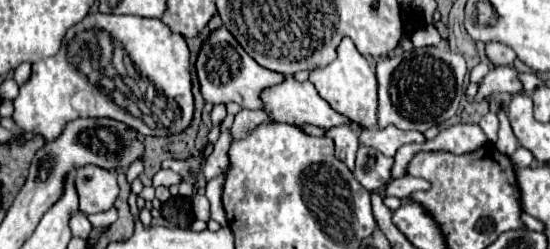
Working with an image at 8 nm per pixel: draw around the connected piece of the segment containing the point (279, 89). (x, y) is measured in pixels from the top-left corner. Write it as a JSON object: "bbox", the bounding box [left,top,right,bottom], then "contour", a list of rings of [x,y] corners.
{"bbox":[262,75,360,131],"contour":[[[288,75],[282,83],[272,85],[270,89],[262,91],[262,103],[264,111],[274,119],[274,121],[284,121],[284,123],[294,123],[294,125],[304,125],[312,123],[318,127],[336,127],[336,125],[350,125],[354,131],[360,131],[356,123],[348,123],[340,113],[330,109],[330,105],[318,95],[314,85],[310,81],[296,81],[292,75]]]}

